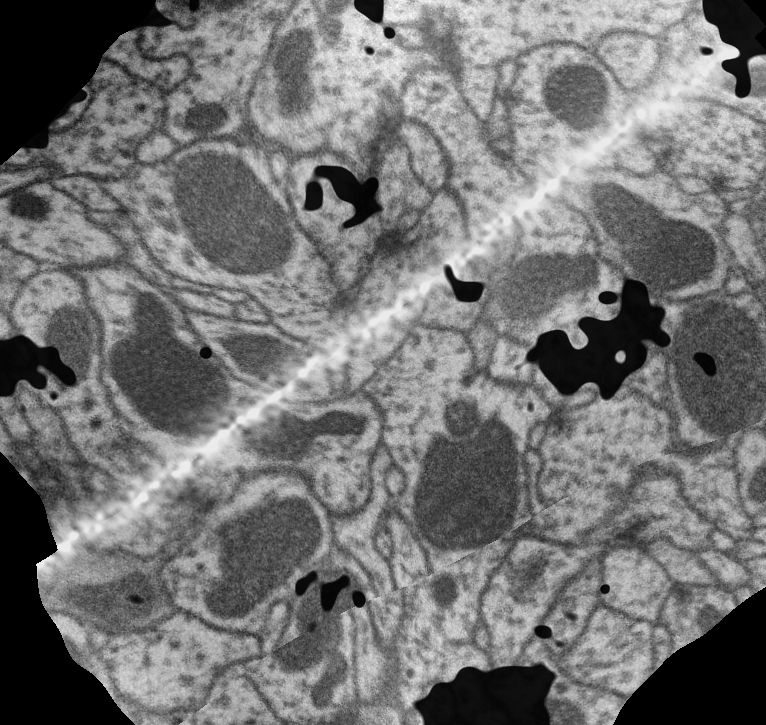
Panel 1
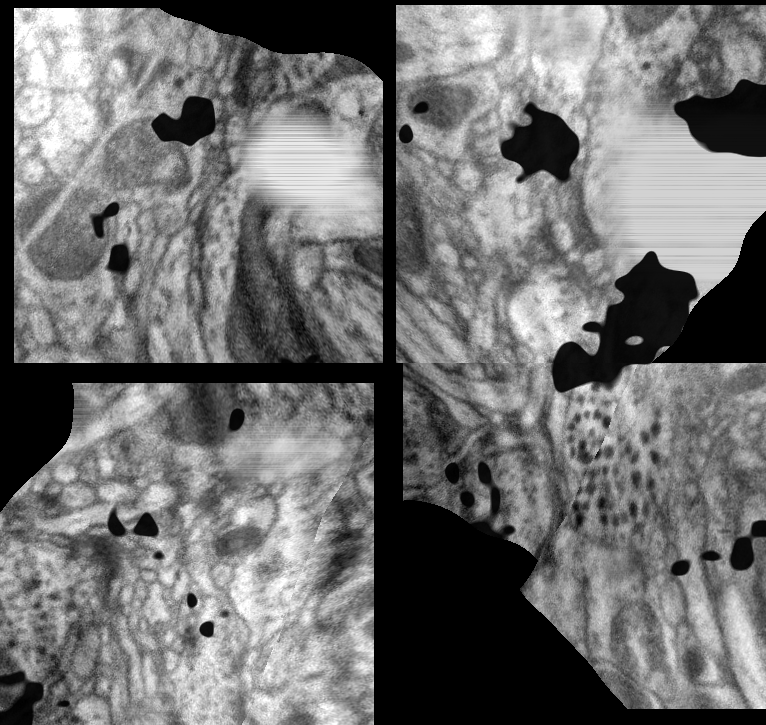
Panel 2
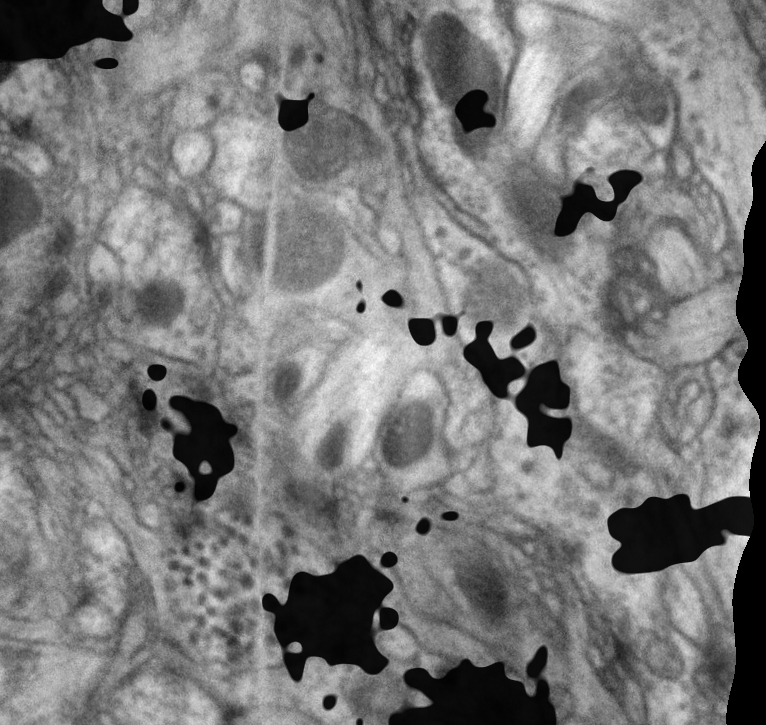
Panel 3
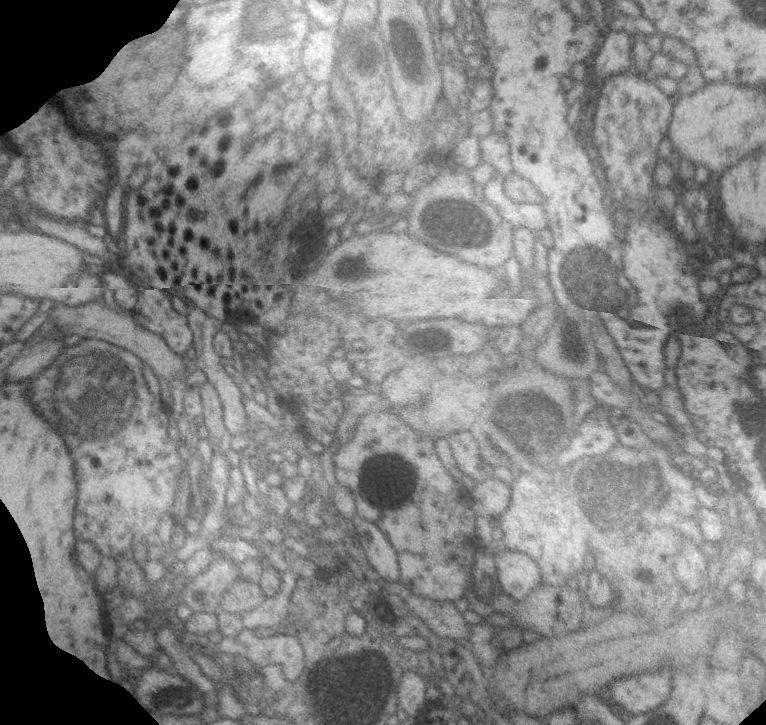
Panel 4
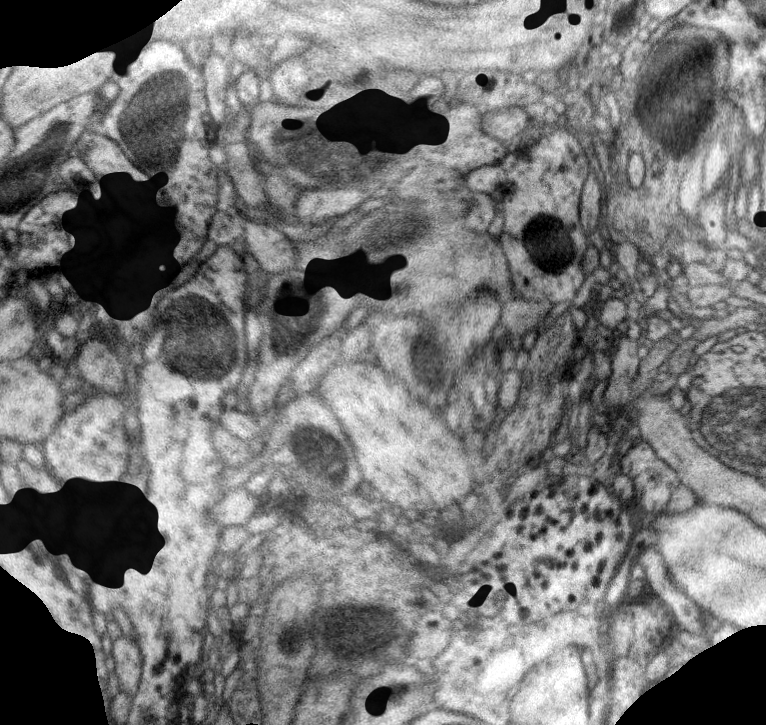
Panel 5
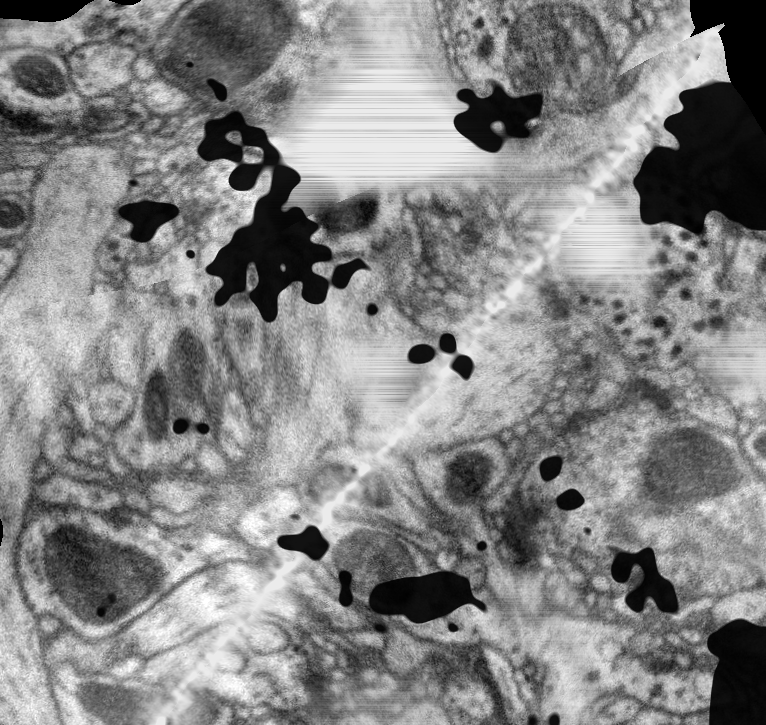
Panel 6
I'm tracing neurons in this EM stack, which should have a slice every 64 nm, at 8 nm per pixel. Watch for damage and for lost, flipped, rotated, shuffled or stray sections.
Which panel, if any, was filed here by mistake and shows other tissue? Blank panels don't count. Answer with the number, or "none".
1

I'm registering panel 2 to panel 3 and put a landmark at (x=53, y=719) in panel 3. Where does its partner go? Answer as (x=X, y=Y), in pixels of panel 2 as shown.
(x=425, y=462)

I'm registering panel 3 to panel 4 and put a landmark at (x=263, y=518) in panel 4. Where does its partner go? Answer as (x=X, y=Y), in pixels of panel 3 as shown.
(x=39, y=366)

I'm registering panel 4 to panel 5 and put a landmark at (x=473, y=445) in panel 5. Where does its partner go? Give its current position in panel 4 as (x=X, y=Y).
(x=351, y=329)

